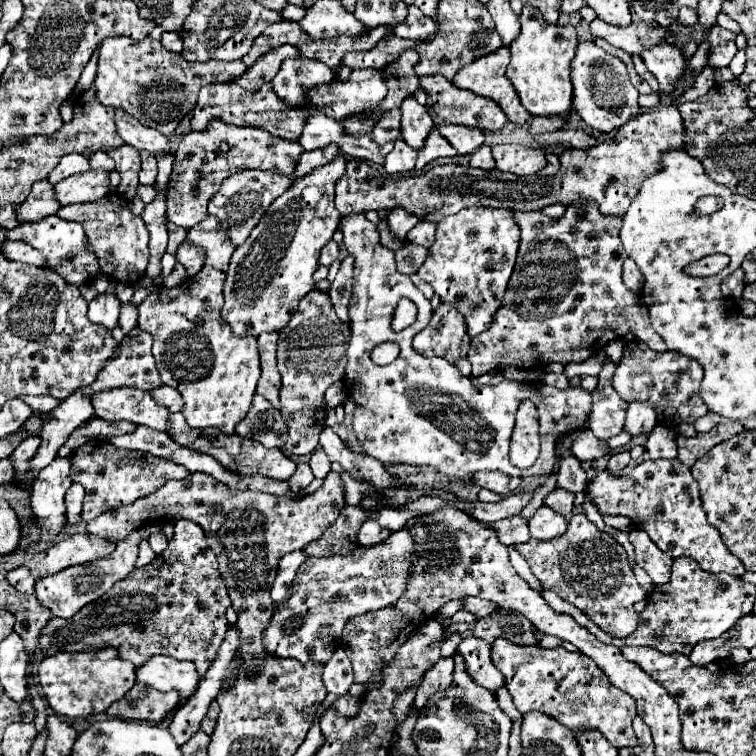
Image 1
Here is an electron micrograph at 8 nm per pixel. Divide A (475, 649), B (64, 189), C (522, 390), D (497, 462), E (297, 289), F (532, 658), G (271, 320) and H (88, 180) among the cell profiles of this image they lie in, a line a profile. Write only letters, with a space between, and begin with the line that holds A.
A
B H
C D
E G
F

